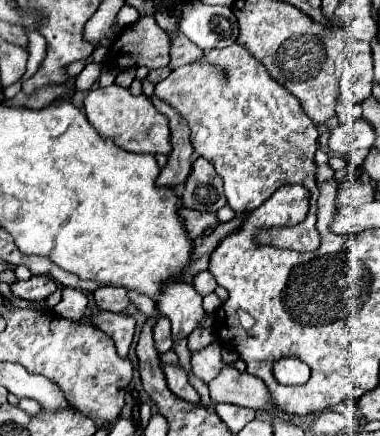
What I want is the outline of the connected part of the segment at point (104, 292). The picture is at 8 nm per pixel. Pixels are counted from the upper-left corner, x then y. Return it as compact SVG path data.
M99 287L95 291L95 301L103 311L113 311L113 313L121 313L129 307L129 297L127 297L127 289L123 287Z

